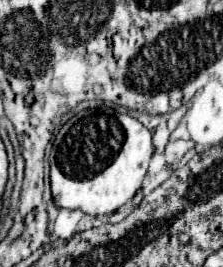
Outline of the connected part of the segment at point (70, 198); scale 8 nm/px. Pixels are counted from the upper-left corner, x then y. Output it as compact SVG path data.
M101 105L101 107L85 109L73 115L59 129L49 153L51 193L53 193L55 205L63 209L81 209L83 213L89 213L89 215L105 215L105 213L117 211L129 199L133 199L133 195L141 189L153 151L155 149L151 143L151 131L129 113Z

